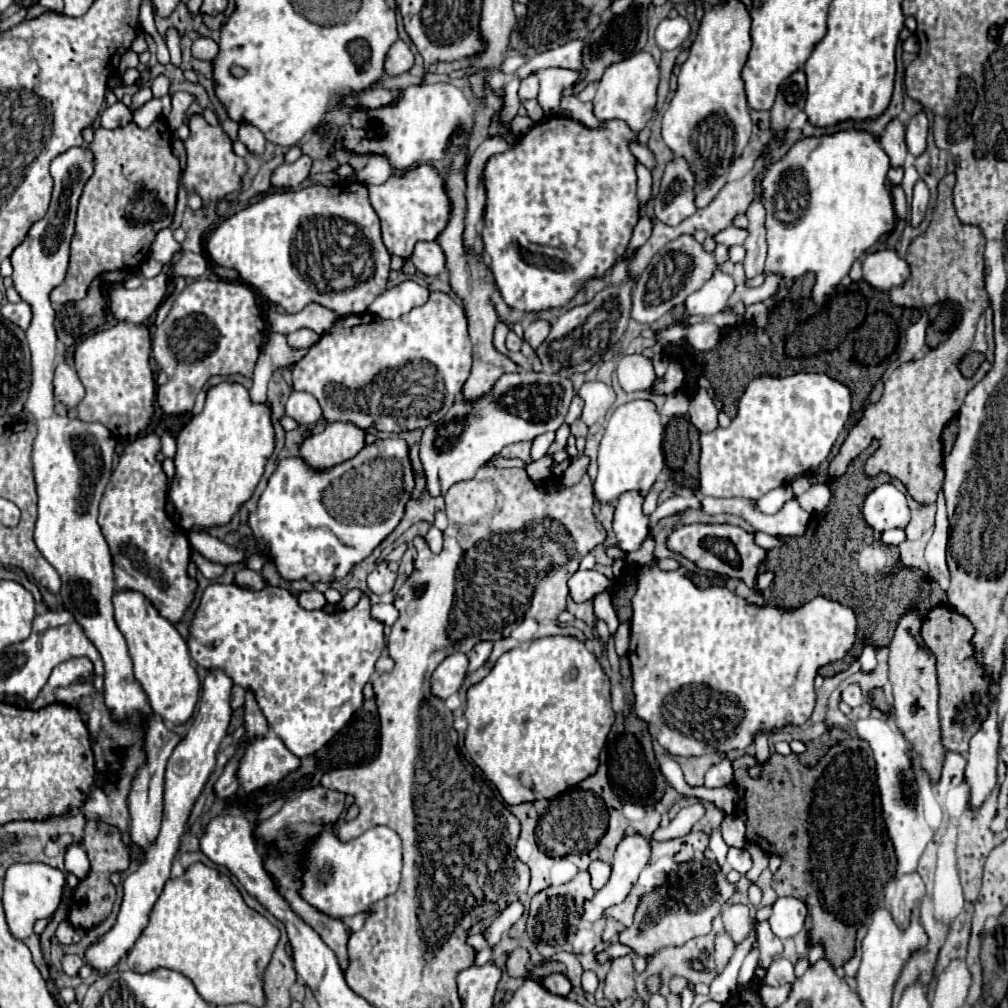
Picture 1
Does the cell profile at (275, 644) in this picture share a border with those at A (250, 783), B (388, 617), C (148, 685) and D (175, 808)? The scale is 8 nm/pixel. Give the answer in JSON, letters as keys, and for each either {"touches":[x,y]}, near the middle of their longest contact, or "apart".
{"A":{"touches":[285,745]},"B":{"touches":[377,619]},"C":{"touches":[189,653]},"D":{"touches":[225,673]}}

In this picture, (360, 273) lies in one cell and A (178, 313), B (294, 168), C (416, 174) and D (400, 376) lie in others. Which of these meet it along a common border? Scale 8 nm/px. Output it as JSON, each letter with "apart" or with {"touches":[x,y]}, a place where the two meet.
{"A":{"touches":[249,285]},"B":{"touches":[293,188]},"C":{"touches":[379,221]},"D":{"touches":[353,314]}}

